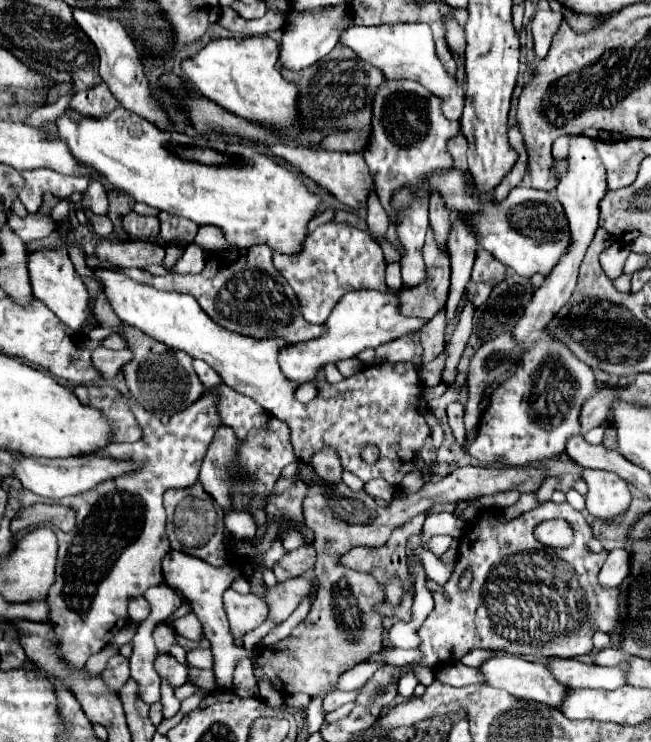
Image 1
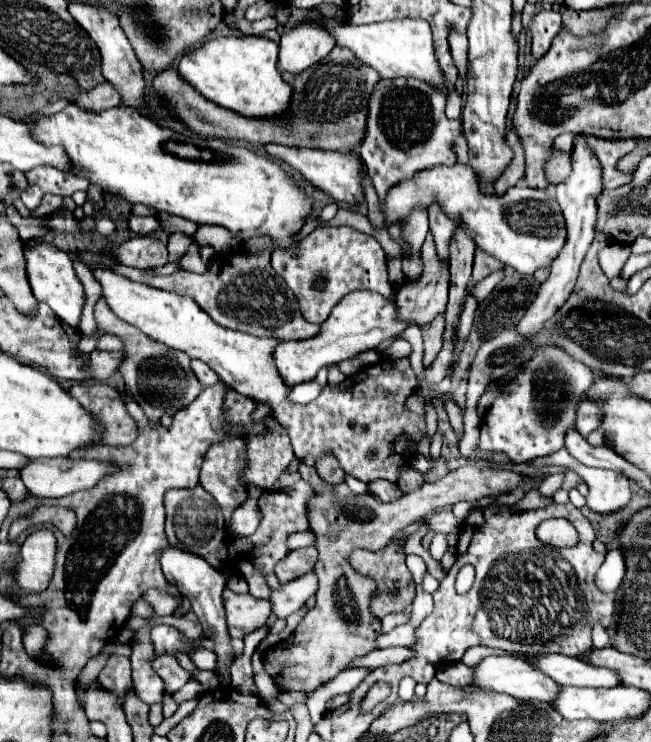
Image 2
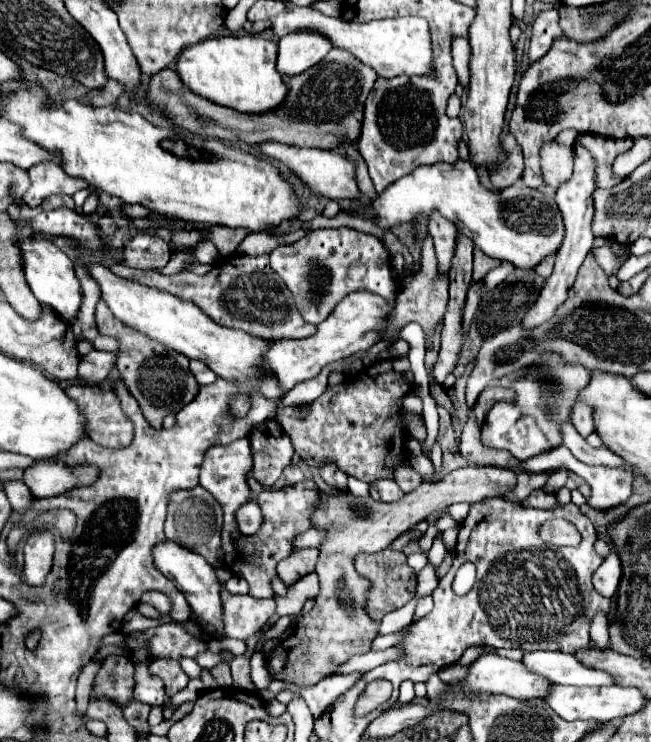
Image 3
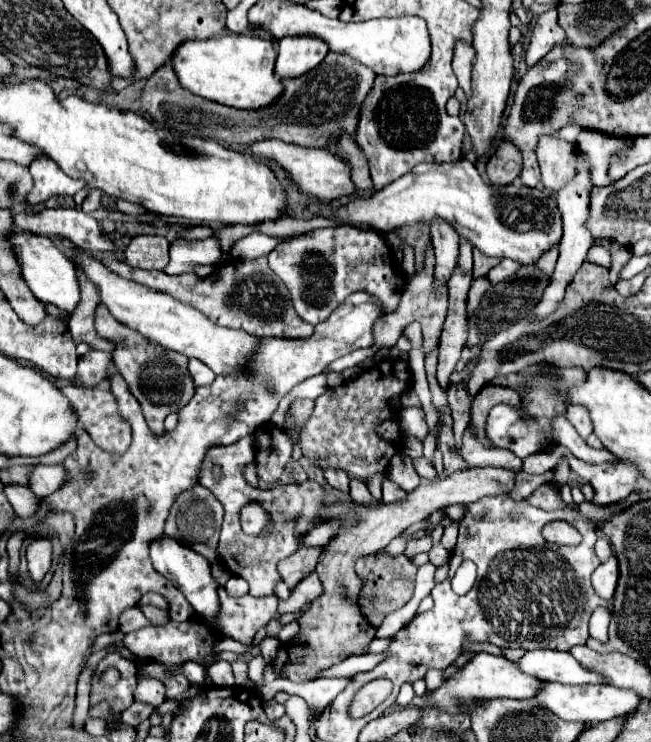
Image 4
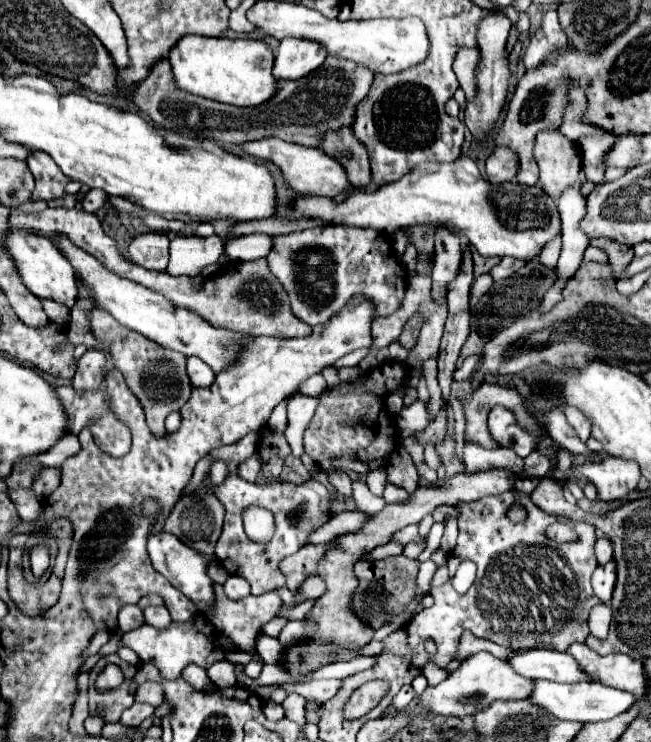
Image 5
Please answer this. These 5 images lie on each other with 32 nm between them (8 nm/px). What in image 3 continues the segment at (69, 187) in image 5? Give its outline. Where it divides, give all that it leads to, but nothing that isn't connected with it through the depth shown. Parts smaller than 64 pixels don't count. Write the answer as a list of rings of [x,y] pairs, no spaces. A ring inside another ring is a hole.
[[[40,162],[32,166],[28,172],[32,178],[32,186],[24,194],[24,204],[30,208],[40,206],[42,200],[50,194],[74,194],[80,188],[88,186],[86,180],[68,176],[58,164],[52,162]]]

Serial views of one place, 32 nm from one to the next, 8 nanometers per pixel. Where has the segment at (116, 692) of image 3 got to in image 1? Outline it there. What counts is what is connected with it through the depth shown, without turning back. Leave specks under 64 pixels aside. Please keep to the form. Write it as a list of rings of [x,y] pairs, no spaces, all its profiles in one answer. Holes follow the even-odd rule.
[[[116,654],[108,661],[104,671],[100,674],[106,686],[114,692],[120,692],[122,686],[130,678],[130,667],[128,658]]]

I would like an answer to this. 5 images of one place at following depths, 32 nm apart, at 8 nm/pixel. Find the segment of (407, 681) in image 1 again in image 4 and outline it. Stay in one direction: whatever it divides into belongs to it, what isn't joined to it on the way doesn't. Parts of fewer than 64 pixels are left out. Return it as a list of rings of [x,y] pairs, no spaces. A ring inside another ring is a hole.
[[[402,684],[402,688],[400,688],[400,694],[398,694],[398,698],[396,698],[396,706],[400,706],[400,708],[406,708],[406,706],[412,702],[412,698],[414,698],[412,684]]]

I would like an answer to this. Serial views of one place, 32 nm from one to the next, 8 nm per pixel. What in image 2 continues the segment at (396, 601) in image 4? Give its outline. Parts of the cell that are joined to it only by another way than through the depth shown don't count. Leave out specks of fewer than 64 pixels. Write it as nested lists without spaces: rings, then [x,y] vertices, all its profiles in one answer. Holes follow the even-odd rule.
[[[388,544],[388,548],[380,550],[380,552],[366,552],[366,550],[356,550],[350,556],[350,564],[360,572],[360,574],[368,574],[374,582],[376,582],[376,592],[372,596],[370,602],[370,612],[378,618],[384,618],[390,612],[400,612],[404,610],[416,596],[416,582],[412,578],[412,572],[408,570],[406,562],[404,562],[404,552],[398,544]]]

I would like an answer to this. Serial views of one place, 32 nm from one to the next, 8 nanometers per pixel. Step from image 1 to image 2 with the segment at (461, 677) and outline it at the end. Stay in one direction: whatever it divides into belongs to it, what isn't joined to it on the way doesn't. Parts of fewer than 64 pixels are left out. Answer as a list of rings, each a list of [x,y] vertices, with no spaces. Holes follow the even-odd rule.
[[[454,662],[439,669],[435,676],[442,683],[455,687],[465,687],[472,683],[473,669],[461,662]]]

